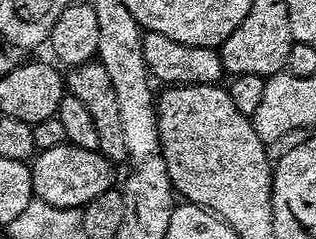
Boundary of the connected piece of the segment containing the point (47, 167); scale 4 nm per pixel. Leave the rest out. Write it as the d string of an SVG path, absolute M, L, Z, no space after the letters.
M70 144L38 151L30 167L34 197L57 208L82 208L89 200L93 200L93 196L101 196L101 192L116 185L116 167L104 154Z

